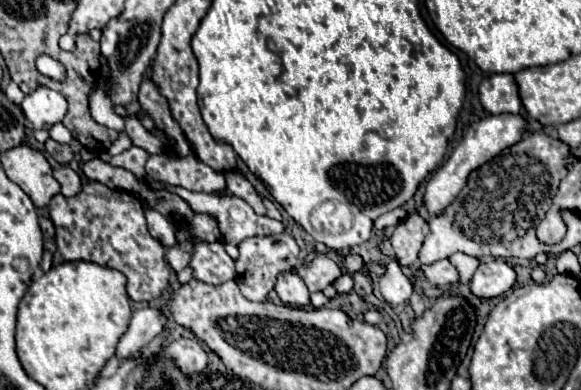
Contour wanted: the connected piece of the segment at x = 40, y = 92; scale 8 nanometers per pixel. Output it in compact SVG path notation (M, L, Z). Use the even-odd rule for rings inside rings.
M40 86L24 98L20 108L22 108L26 120L36 130L40 130L40 128L48 130L50 126L62 122L62 118L66 114L66 98L56 90Z

